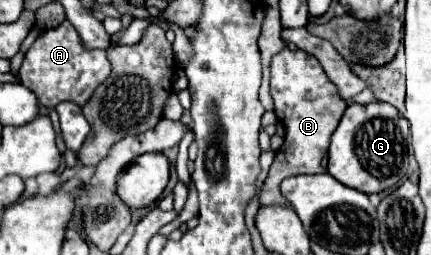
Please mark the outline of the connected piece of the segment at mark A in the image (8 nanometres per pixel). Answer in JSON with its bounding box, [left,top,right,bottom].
[18,21,112,109]

